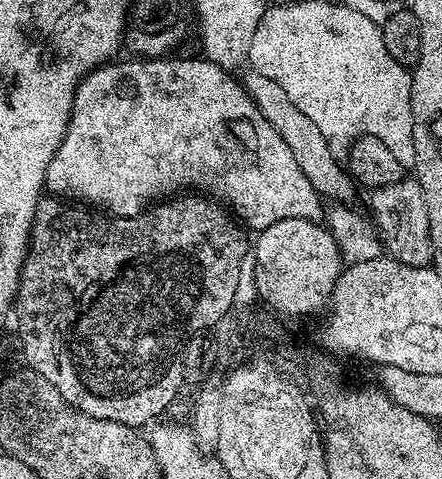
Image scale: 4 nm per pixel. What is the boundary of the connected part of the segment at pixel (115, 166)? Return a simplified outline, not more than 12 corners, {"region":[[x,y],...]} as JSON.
{"region":[[204,56],[86,74],[45,190],[133,218],[184,186],[250,231],[322,195]]}

